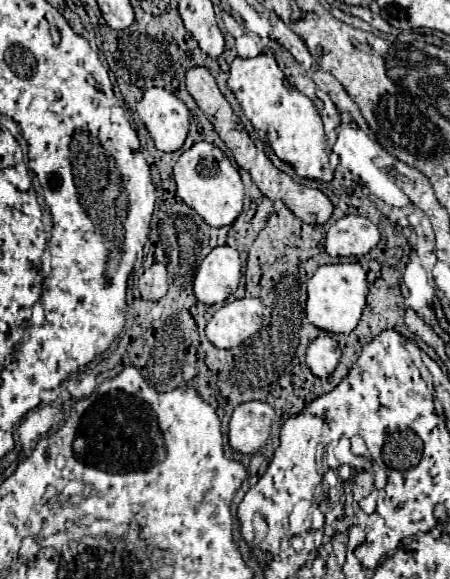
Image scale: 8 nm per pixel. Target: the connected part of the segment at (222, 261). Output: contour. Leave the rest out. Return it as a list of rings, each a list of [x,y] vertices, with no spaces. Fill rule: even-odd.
[[[234,247],[212,249],[200,263],[194,277],[194,295],[206,305],[224,303],[240,283],[242,261]]]

